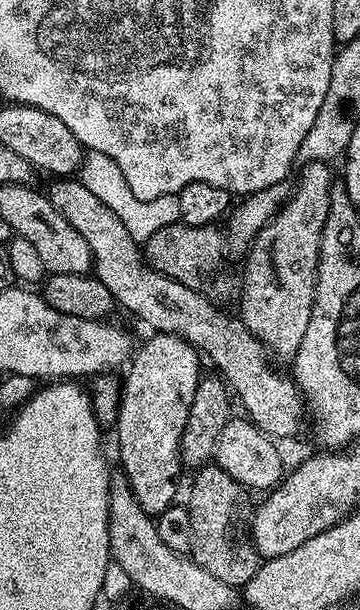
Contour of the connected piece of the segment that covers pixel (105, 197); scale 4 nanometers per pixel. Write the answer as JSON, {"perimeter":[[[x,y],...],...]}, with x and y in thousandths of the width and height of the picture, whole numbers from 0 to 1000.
{"perimeter":[[[242,248],[231,254],[228,272],[211,289],[233,305],[244,305],[244,311],[256,311],[256,318],[267,318],[267,325],[278,325],[278,331],[289,331],[289,338],[300,338],[300,344],[311,344],[311,351],[322,351],[322,357],[333,357],[333,364],[344,364],[356,384],[367,384],[367,390],[378,395],[400,397],[422,390],[433,377],[500,362],[500,331],[492,320],[447,321],[431,328],[378,325],[378,318],[356,311],[356,298],[344,298],[344,285],[333,285],[333,272],[322,272],[322,266],[300,259],[300,252]]]}

